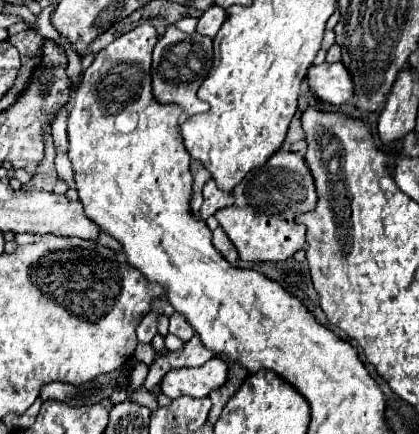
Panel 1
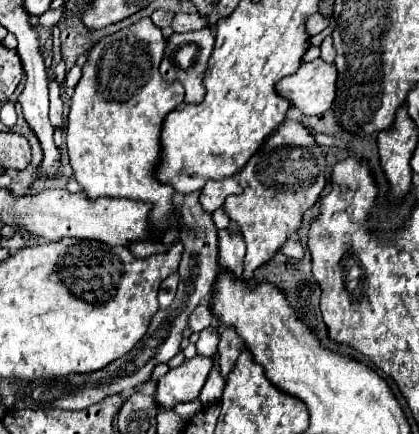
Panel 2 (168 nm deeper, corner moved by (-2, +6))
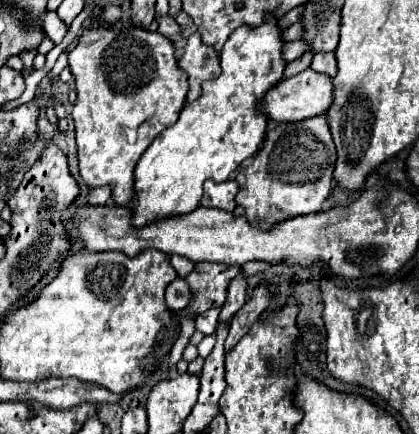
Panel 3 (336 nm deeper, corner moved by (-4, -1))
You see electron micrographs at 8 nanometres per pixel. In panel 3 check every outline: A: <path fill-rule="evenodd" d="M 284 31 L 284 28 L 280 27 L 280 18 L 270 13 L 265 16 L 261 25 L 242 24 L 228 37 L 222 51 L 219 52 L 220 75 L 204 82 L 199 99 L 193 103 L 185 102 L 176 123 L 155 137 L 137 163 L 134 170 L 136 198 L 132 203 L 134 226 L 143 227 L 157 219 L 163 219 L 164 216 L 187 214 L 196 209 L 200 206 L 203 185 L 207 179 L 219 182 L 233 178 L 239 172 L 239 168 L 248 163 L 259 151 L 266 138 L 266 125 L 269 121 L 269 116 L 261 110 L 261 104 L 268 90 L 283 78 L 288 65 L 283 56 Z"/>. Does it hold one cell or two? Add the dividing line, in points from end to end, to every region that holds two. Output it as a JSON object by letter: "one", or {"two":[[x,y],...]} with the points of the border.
{"A":"one"}

